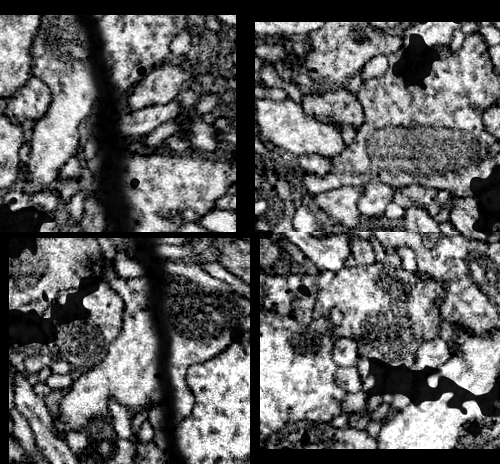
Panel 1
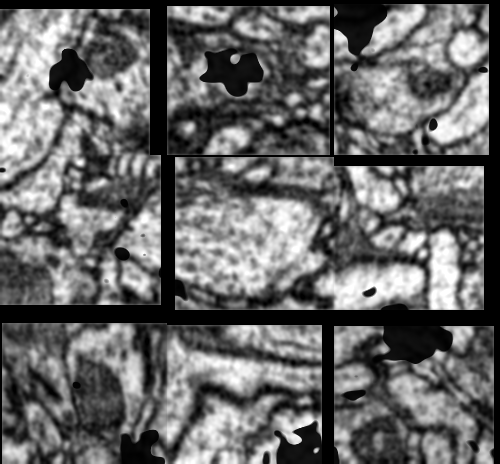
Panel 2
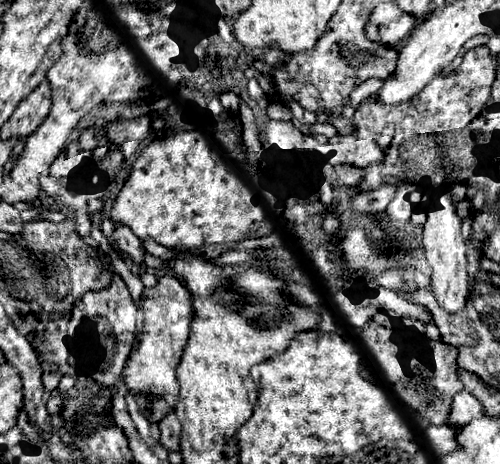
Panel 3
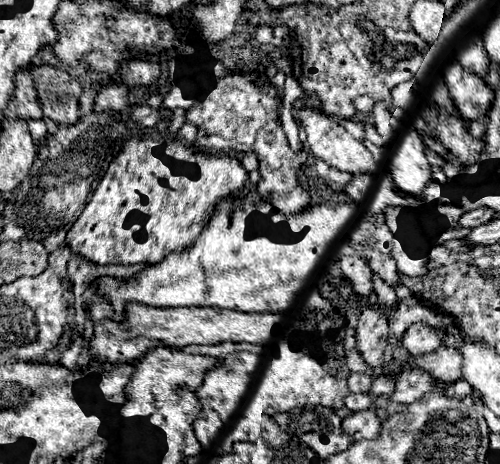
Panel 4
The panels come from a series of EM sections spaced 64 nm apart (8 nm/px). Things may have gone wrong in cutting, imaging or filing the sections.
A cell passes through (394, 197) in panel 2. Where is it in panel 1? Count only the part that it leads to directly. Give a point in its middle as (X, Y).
(286, 124)

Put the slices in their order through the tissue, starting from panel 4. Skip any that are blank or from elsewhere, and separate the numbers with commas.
4, 2, 3, 1

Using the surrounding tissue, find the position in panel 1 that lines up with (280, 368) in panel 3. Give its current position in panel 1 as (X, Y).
(217, 366)

